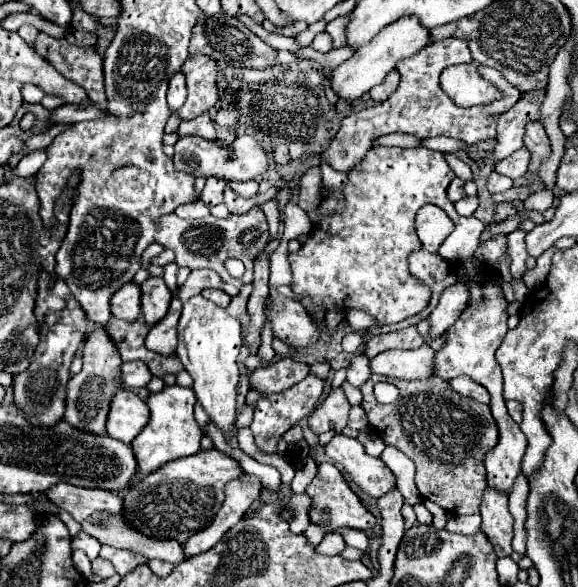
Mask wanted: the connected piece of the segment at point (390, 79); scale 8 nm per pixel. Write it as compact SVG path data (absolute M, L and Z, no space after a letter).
M396 71L388 73L386 79L384 79L380 85L376 85L376 87L370 89L370 97L372 97L374 101L386 101L386 99L396 91L398 81L400 81L400 73L396 73Z

